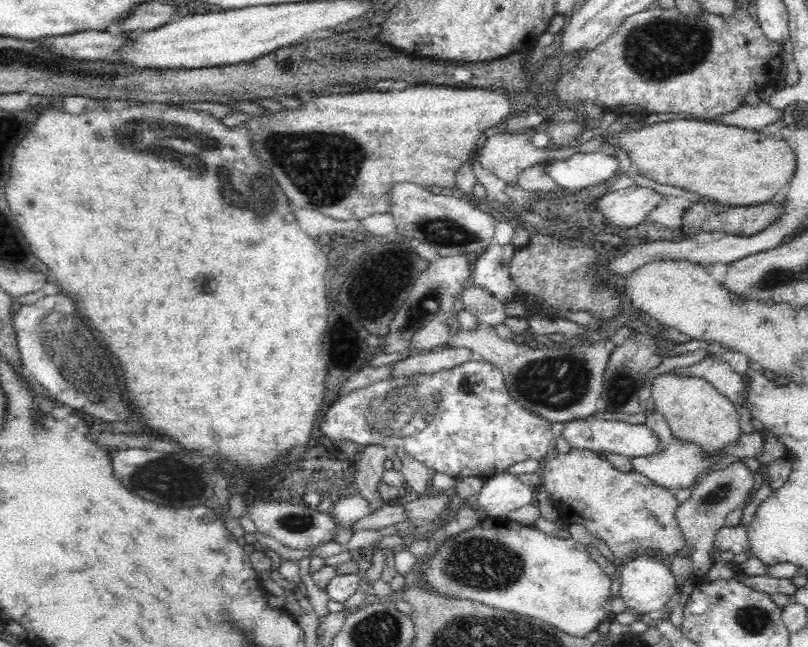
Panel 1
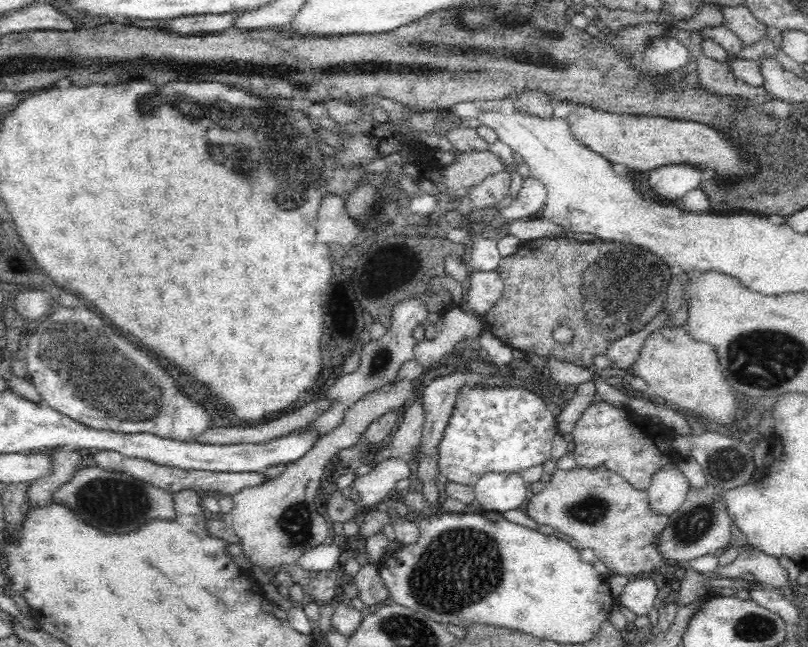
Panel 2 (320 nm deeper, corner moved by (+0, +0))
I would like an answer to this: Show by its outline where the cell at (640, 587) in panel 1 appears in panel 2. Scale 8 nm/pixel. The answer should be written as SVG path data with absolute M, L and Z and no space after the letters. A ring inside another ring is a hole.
M636 579L630 581L614 599L616 604L628 608L635 617L652 617L658 591L652 579Z

